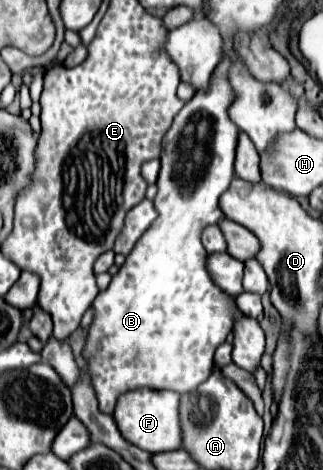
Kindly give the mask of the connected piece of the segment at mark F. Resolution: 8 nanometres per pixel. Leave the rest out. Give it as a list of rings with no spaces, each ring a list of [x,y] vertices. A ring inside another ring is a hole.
[[[151,388],[131,390],[119,396],[113,410],[115,424],[123,438],[133,446],[139,446],[151,454],[177,450],[181,448],[181,430],[179,430],[179,394],[175,392],[157,392]]]

